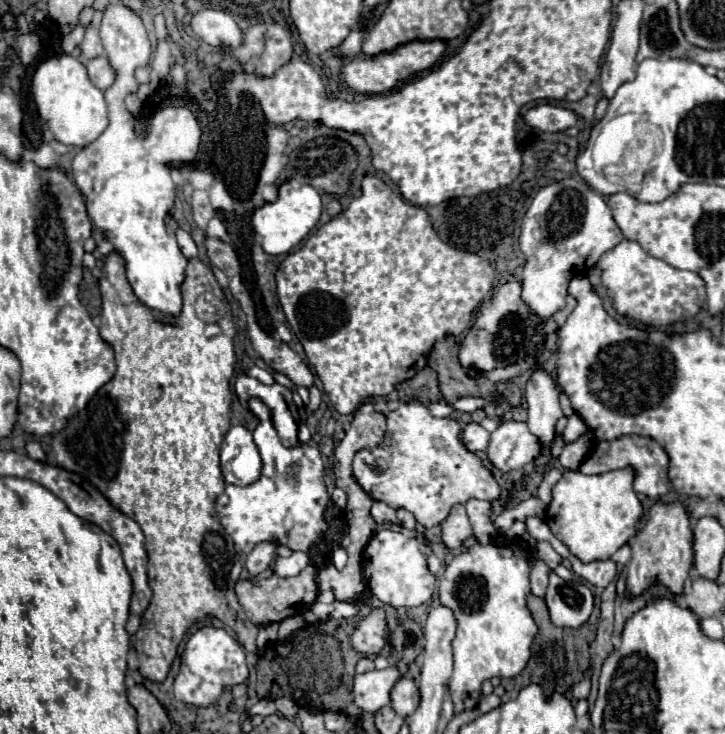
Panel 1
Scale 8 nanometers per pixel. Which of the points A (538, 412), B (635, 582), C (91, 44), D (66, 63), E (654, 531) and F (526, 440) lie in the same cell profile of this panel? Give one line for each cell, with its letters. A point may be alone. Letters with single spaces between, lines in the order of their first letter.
A
B E
C
D
F

